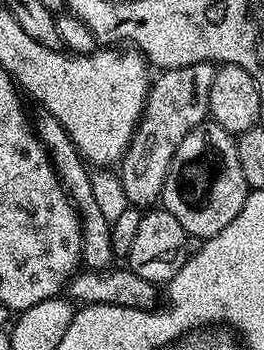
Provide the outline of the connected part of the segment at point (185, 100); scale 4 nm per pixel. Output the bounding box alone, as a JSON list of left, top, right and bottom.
[117,62,216,208]

